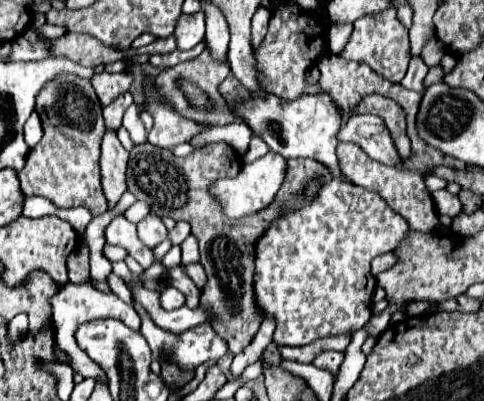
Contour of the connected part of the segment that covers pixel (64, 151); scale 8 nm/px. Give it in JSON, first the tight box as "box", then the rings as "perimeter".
{"box":[19,74,107,214],"perimeter":[[[59,74],[59,78],[53,78],[39,90],[35,110],[41,114],[43,124],[43,138],[41,142],[27,154],[27,162],[23,170],[19,172],[19,186],[23,188],[25,196],[45,196],[51,202],[55,202],[61,208],[73,208],[73,206],[85,206],[91,210],[91,214],[103,214],[107,210],[107,198],[101,190],[101,178],[99,178],[99,146],[105,134],[103,116],[101,116],[101,102],[91,86],[89,80],[79,78],[75,74]]]}

